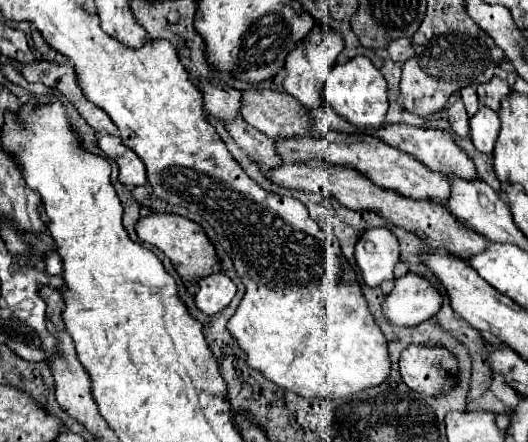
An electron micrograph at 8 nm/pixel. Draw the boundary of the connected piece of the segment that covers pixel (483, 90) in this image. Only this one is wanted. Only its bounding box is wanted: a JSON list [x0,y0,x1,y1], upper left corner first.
[477,77,509,111]

